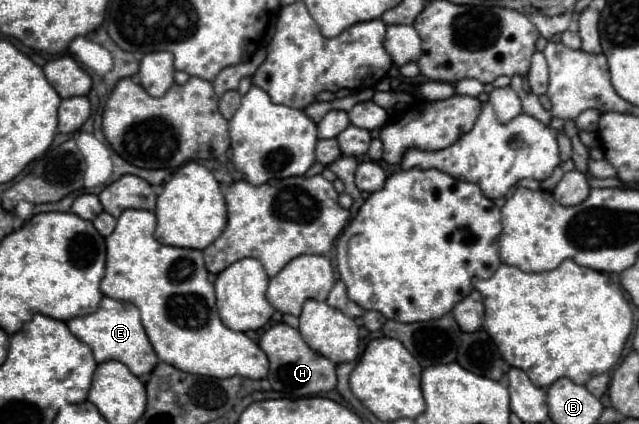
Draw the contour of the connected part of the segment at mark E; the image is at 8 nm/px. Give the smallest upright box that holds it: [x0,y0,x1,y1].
[67,296,159,375]

